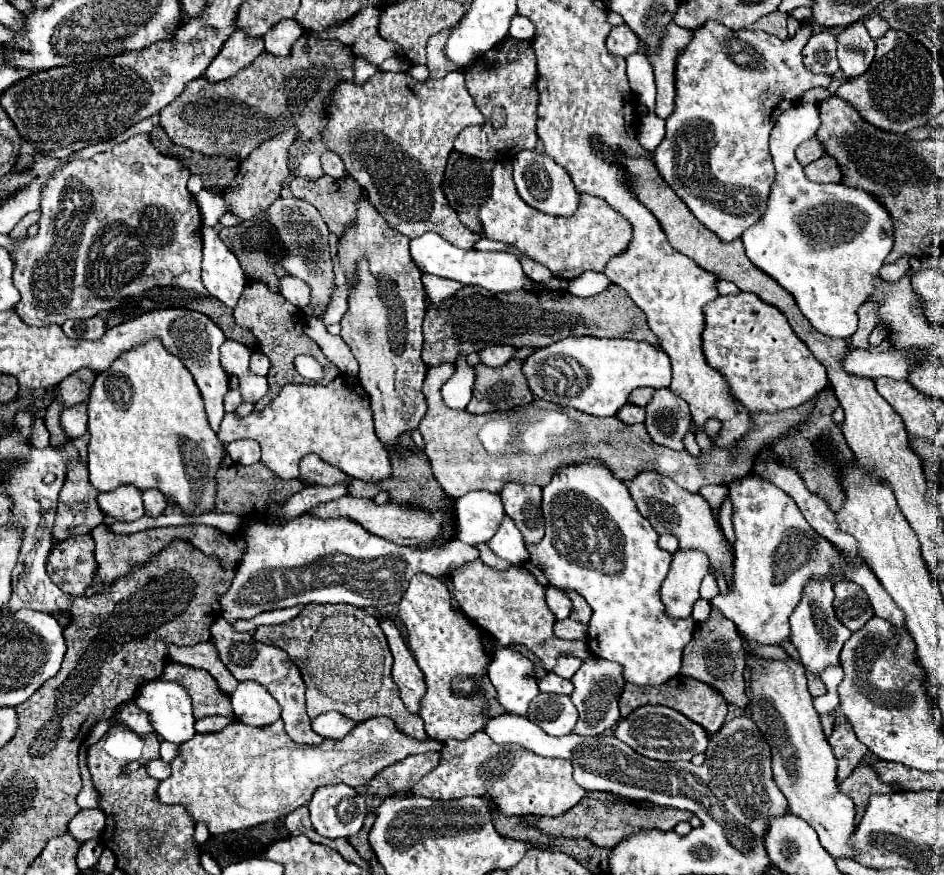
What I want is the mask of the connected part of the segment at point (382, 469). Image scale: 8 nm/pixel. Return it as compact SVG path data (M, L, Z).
M340 374L328 386L286 384L274 402L262 412L238 416L236 412L224 414L220 442L228 444L240 438L252 438L262 446L262 462L280 478L300 478L300 460L312 452L330 466L340 468L348 476L364 482L382 482L390 478L390 456L374 432L374 414L366 390L356 376Z

